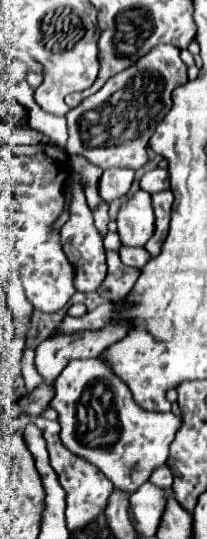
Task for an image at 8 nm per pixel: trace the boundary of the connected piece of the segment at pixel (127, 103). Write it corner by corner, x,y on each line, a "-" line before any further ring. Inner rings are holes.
158,45
154,47
148,55
140,57
134,65
128,69
112,75
106,85
84,99
78,107
70,109
66,113
68,121
68,143
66,151
68,153
80,153
94,165
108,169
108,167
130,167
130,169
140,169
148,161
148,139
152,137
152,131
164,119
168,113
168,107
172,107
172,91
188,81
186,75
186,65
180,59
180,49
174,45

